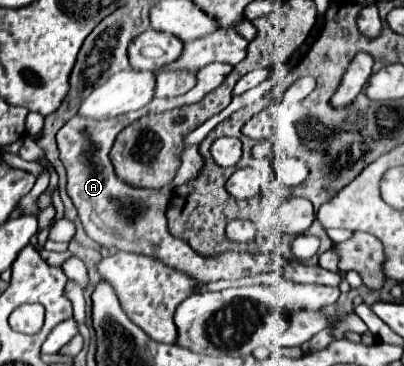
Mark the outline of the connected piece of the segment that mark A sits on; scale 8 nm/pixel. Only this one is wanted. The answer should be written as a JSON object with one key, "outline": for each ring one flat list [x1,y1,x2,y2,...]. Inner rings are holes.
{"outline":[[211,63,203,67,197,75,197,85,185,93,170,99,153,99,145,109,139,109,137,113,125,113,125,117,111,117,105,121,89,119,89,117,73,117,69,121,69,133,67,125,57,133,57,145,61,151,61,161,67,169,67,193,79,213,79,219,83,223,85,233,97,241,99,245,107,247,117,247,119,251,129,251,129,253,139,253,139,255,149,255,155,259,165,261,169,267,181,269,183,273,189,273,189,277,209,283,209,281,219,281,219,279,241,279,247,275,255,273,267,273,267,271,281,271,287,279,295,283,319,283,319,285,339,285,341,277,339,273,327,271,321,265,303,265,297,261,287,261,281,255,265,255,265,253,239,253,239,251,223,251,215,257,207,257,201,253,195,253,183,239,173,237,167,229,167,205,169,197,175,187,189,183,195,179,201,169,203,169,203,157,199,153,199,145,189,147,182,154,181,169,173,181,173,185,163,191,163,189,139,189,133,187,125,181,121,181,115,171,109,157,109,151,113,147,115,137,119,131,123,131,127,125,143,117,145,113,163,113,163,111,173,110,176,107,183,107,201,101,201,91,213,91,223,83,223,79,233,71,233,65,229,63],[105,153,107,157,101,157]]}

